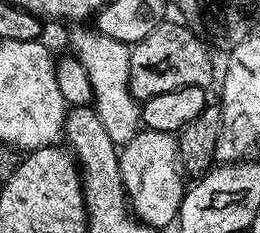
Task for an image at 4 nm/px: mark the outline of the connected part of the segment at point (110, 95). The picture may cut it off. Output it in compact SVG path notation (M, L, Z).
M95 28L80 30L72 38L74 56L86 68L92 85L92 102L96 115L106 127L110 140L114 140L117 148L122 148L138 132L141 125L141 103L128 91L130 84L130 56L129 43L119 42L110 36L100 33Z

